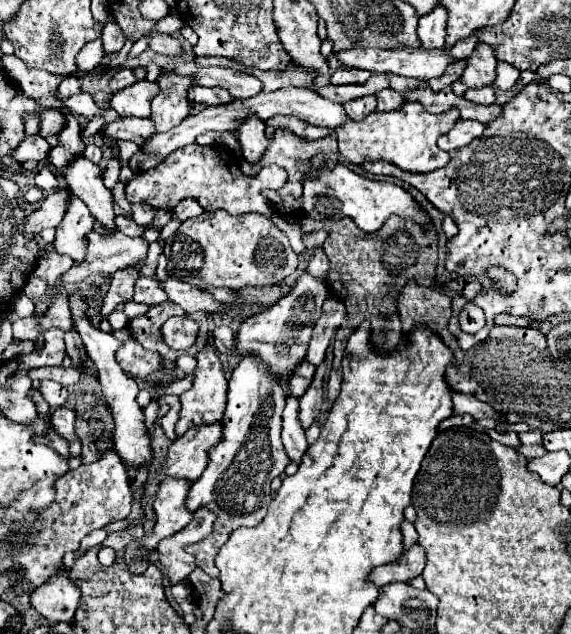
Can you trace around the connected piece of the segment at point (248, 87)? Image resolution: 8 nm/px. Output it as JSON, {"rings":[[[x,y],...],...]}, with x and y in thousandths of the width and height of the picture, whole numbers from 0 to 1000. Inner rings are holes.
{"rings":[[[335,95],[335,98],[317,98],[313,110],[327,110],[327,117],[335,117],[335,110],[349,110],[349,129],[356,136],[394,139],[408,148],[408,155],[422,155],[422,158],[433,158],[461,142],[457,126],[429,114],[412,114],[405,107],[384,107],[384,104],[356,107]]]}

